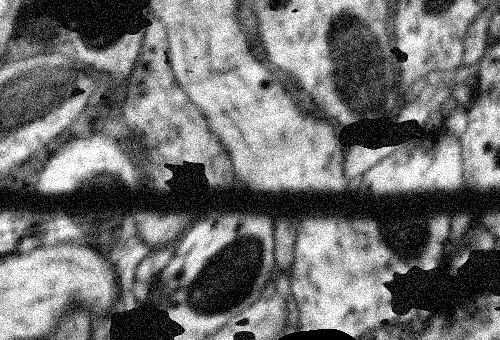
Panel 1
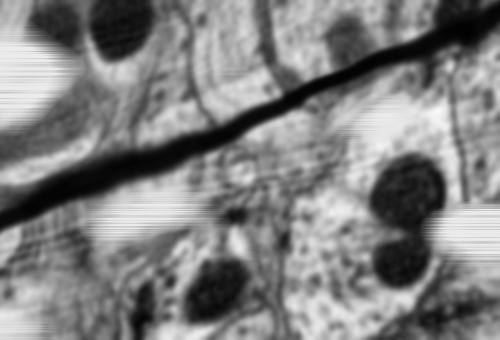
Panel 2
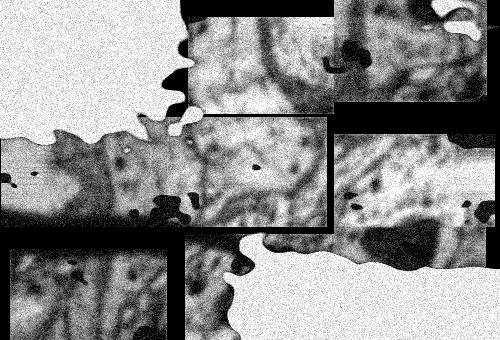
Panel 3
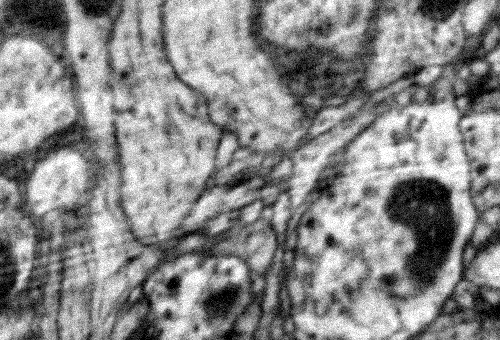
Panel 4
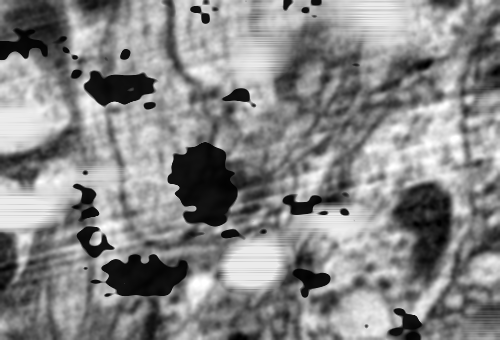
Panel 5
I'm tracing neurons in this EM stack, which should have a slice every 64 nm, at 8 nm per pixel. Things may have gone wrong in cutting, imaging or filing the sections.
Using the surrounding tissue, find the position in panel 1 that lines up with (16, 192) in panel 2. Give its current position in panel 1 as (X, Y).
(0, 181)

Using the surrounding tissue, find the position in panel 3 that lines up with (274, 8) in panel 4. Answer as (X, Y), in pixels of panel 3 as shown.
(278, 34)

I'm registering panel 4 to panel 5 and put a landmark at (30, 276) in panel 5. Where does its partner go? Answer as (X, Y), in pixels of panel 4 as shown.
(34, 282)

